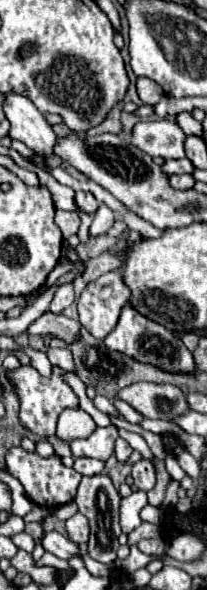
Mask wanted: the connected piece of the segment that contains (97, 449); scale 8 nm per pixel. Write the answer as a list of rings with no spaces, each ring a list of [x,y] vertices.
[[[108,426],[108,428],[96,428],[88,438],[70,440],[68,444],[74,458],[86,456],[86,458],[98,458],[106,462],[114,454],[116,438],[118,438],[118,430],[114,426]]]

